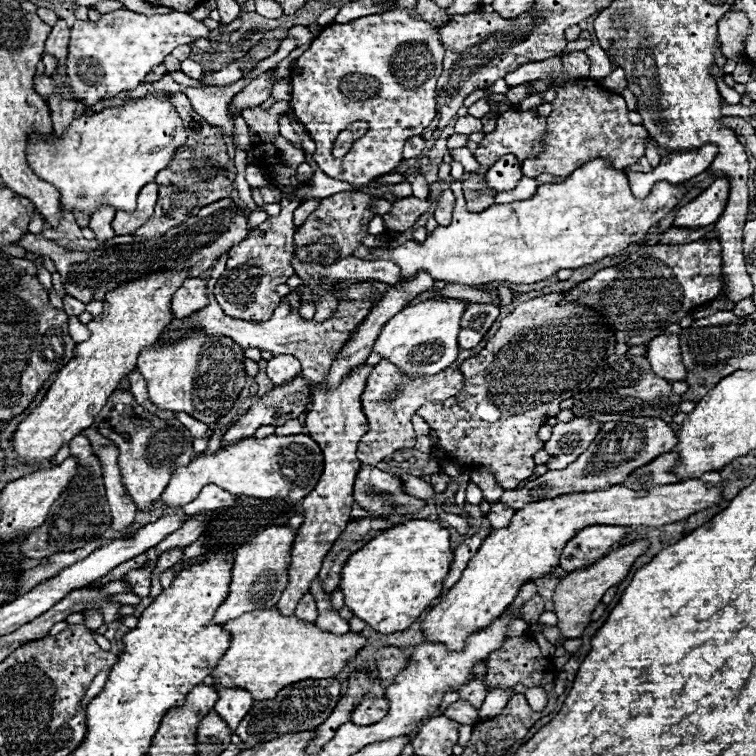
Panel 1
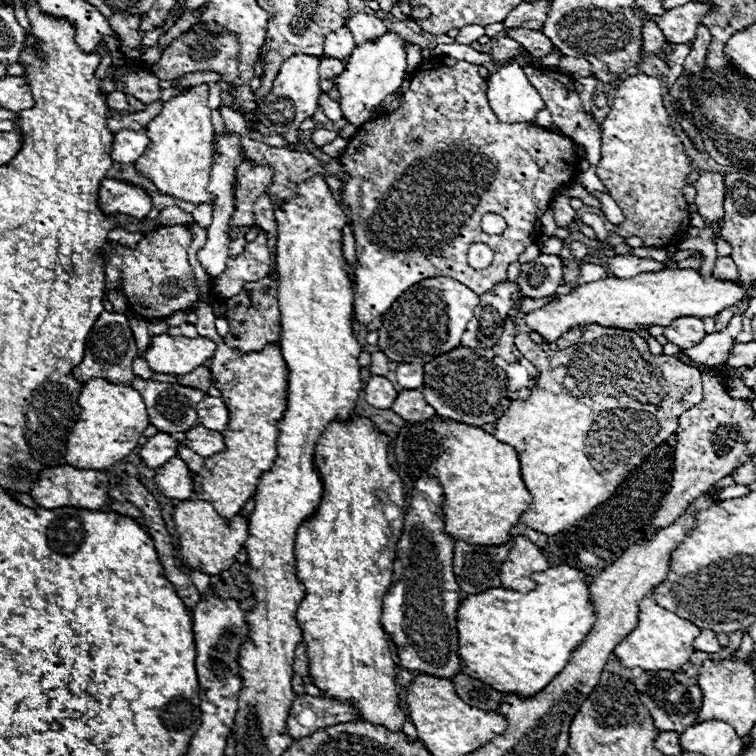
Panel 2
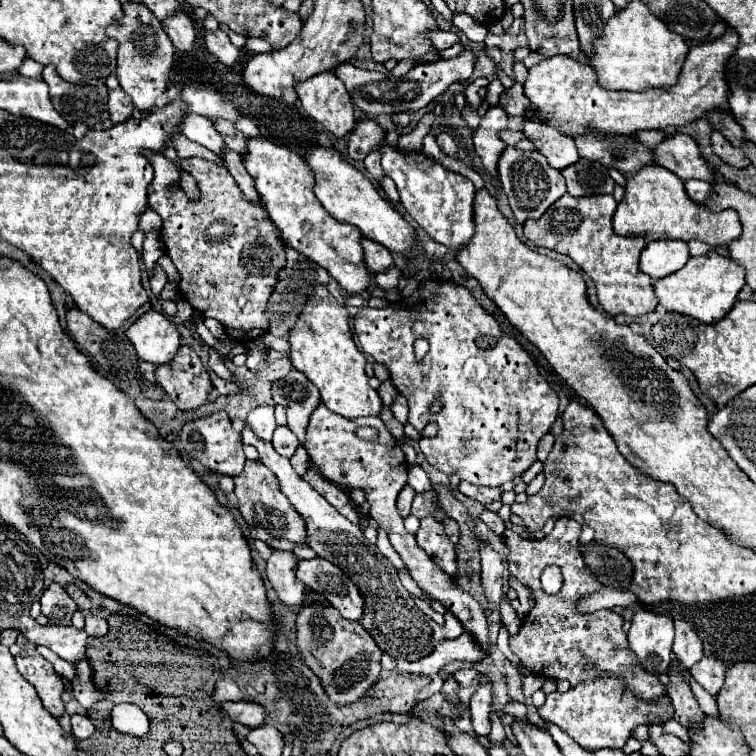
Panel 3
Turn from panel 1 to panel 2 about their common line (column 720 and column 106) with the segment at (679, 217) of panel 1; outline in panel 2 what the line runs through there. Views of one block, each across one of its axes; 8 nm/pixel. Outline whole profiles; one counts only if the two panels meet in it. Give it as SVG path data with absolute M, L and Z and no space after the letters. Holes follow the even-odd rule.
M106 178L100 184L100 208L106 214L128 214L134 218L146 218L152 210L152 198L144 188Z

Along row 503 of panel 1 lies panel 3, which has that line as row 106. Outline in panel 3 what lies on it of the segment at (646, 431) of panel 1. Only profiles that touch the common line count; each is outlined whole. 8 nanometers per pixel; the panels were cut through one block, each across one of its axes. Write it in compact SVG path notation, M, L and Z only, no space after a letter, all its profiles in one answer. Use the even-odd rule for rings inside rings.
M514 84L512 88L506 88L500 94L500 104L508 114L516 114L516 116L528 116L528 110L530 110L522 84Z

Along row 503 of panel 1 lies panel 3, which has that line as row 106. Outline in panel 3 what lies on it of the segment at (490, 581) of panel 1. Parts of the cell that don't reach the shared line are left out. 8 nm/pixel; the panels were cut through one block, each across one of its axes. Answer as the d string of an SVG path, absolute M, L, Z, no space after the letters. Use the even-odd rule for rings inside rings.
M726 28L726 32L712 42L702 42L698 46L692 46L686 62L682 66L678 84L674 88L668 88L666 92L662 90L650 90L650 92L626 92L626 90L606 90L604 86L600 86L598 82L598 74L594 72L594 68L590 68L588 62L578 62L570 56L554 56L554 58L546 58L540 64L536 64L534 68L530 68L530 76L524 82L524 94L530 100L530 108L538 112L540 118L558 124L562 130L562 134L574 136L574 134L582 134L588 128L598 128L600 132L610 132L610 134L630 134L636 130L644 130L644 128L660 128L660 130L672 130L672 128L680 128L680 126L688 126L696 120L700 120L704 114L708 114L710 110L720 110L722 104L726 104L728 96L730 96L730 86L726 80L726 62L734 56L734 48L738 48L738 32L734 28Z

